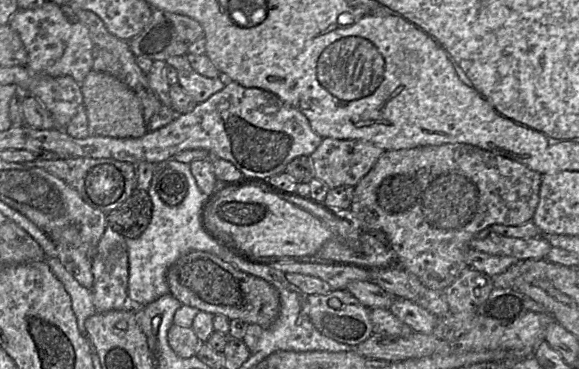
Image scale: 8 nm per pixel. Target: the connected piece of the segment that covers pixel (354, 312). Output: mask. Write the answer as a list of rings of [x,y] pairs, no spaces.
[[[346,289],[332,290],[325,295],[308,295],[306,299],[306,314],[315,328],[323,335],[352,348],[368,339],[373,332],[370,318],[370,308],[362,305]]]

